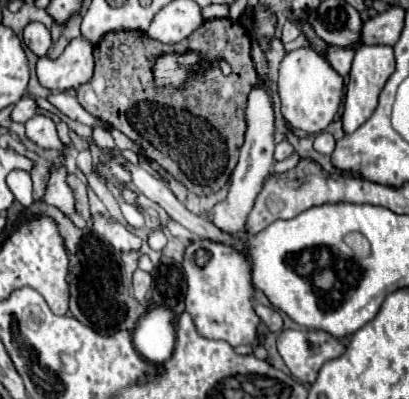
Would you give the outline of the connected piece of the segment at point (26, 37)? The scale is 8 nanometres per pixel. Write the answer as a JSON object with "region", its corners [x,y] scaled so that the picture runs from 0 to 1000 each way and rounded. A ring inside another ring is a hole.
{"region":[[[81,53],[56,73],[56,103],[61,113],[95,143],[105,143],[115,133],[115,123],[125,118],[125,88],[115,78],[110,63]]]}

